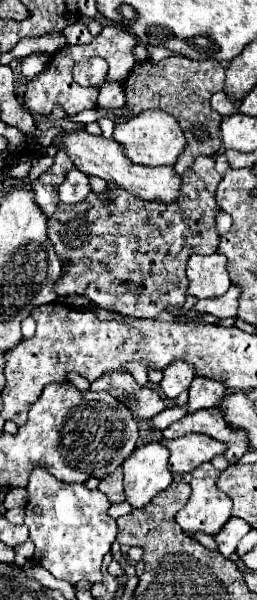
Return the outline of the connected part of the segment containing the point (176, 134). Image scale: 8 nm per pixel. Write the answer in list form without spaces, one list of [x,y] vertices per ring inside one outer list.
[[[160,108],[140,112],[120,124],[116,124],[114,140],[118,144],[122,144],[128,160],[132,160],[136,164],[144,164],[144,166],[174,166],[182,148],[186,146],[184,132],[180,130],[176,118]]]

